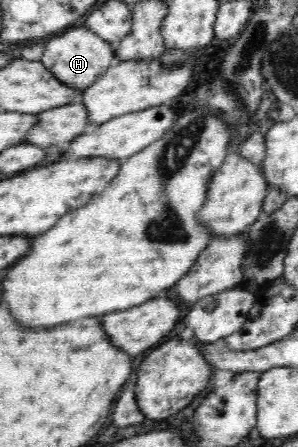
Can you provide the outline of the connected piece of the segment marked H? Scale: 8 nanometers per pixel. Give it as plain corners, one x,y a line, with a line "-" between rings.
78,27
64,35
54,37
52,41
48,41
42,55
44,67
50,70
58,81
65,83
68,87
75,87
82,93
101,75
106,74
115,61
115,46
102,40
86,27

